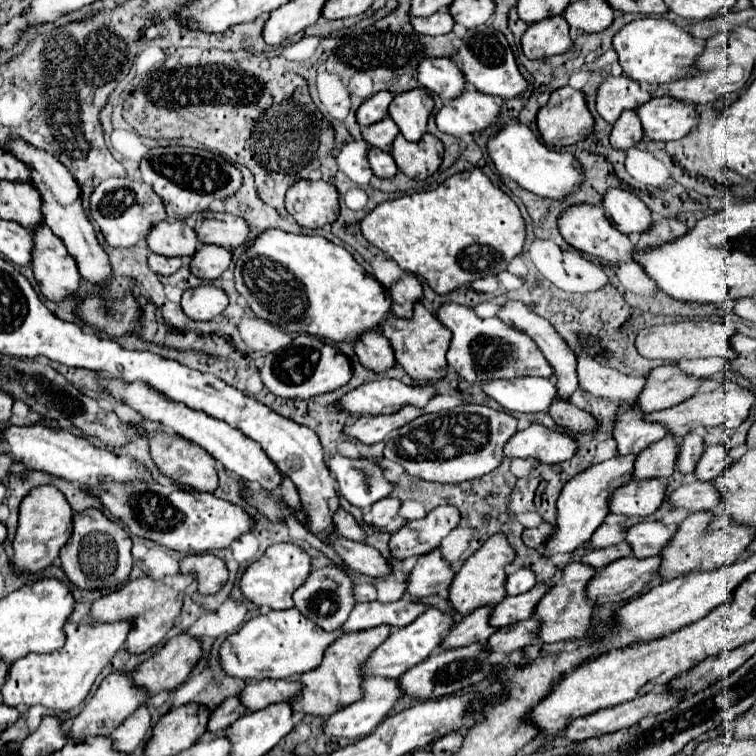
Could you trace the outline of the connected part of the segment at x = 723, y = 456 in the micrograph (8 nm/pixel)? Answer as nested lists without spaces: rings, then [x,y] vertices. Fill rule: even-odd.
[[[722,444],[708,446],[696,466],[696,478],[698,480],[714,480],[718,478],[734,460],[728,456],[728,450]]]

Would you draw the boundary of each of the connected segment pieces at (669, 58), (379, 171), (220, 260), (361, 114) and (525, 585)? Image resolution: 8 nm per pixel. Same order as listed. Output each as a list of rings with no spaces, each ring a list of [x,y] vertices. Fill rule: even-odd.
[[[648,16],[626,24],[614,36],[614,50],[618,52],[618,60],[624,70],[624,76],[636,82],[662,84],[662,82],[672,82],[676,78],[688,76],[692,72],[690,64],[696,60],[696,54],[700,54],[702,44],[694,40],[686,30],[678,28],[674,22],[666,18]]]
[[[370,148],[368,160],[370,160],[370,168],[372,168],[374,176],[378,176],[378,178],[392,178],[398,172],[398,168],[396,168],[396,164],[388,152]]]
[[[204,244],[192,256],[190,272],[202,280],[214,280],[230,266],[230,260],[232,260],[230,250],[214,244]]]
[[[376,92],[368,100],[364,100],[356,112],[358,124],[364,128],[364,126],[370,126],[370,124],[382,120],[388,114],[390,102],[392,102],[392,94],[388,94],[388,92]]]
[[[520,568],[508,576],[506,590],[510,596],[516,596],[522,592],[528,592],[530,588],[534,588],[534,584],[536,584],[536,574],[530,568]]]

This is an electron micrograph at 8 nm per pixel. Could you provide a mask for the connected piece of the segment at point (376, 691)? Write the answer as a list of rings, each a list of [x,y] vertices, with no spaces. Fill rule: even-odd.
[[[370,676],[364,682],[364,698],[360,702],[354,702],[352,706],[346,706],[344,710],[332,714],[326,722],[326,734],[336,738],[362,738],[370,734],[396,706],[396,702],[404,696],[404,690],[400,688],[400,682],[396,678],[380,678]]]

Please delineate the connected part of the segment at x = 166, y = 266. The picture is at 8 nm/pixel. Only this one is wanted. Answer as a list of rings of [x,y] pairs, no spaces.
[[[150,254],[148,256],[148,266],[156,274],[170,276],[170,274],[174,274],[182,266],[182,262],[180,262],[180,258],[168,258],[168,256],[160,256],[160,254]]]

